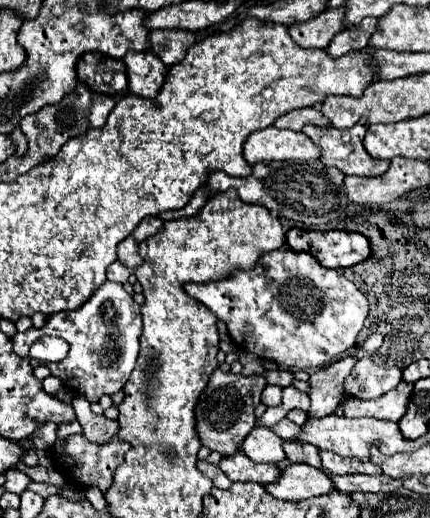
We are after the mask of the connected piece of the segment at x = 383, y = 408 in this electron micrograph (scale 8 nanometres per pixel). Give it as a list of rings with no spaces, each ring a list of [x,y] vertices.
[[[401,381],[391,393],[375,399],[355,399],[349,397],[343,405],[345,417],[375,417],[385,421],[399,421],[407,413],[409,395],[413,385]]]

